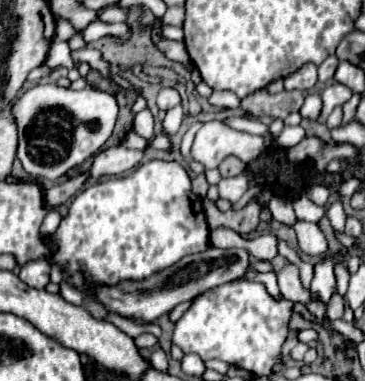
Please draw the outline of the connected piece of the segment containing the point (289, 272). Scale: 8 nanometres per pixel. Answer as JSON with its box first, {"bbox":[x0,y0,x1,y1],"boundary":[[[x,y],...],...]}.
{"bbox":[278,265,326,321],"boundary":[[[288,265],[280,271],[280,277],[278,277],[278,285],[280,285],[280,291],[286,299],[290,301],[302,301],[308,305],[308,309],[318,317],[318,319],[324,319],[326,321],[326,305],[322,303],[316,303],[316,299],[310,295],[310,291],[306,291],[298,279],[298,267],[296,265]]]}

